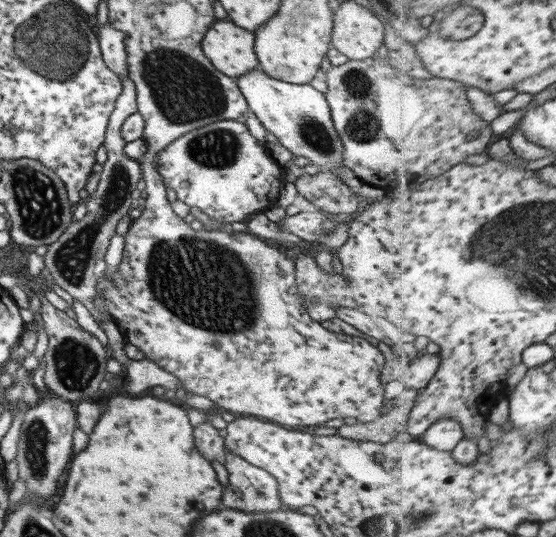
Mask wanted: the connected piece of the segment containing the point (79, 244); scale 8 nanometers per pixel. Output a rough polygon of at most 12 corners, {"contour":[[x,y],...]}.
{"contour":[[119,78],[95,190],[42,255],[53,285],[100,328],[97,278],[115,226],[130,210],[138,163],[124,154],[134,85]]}

